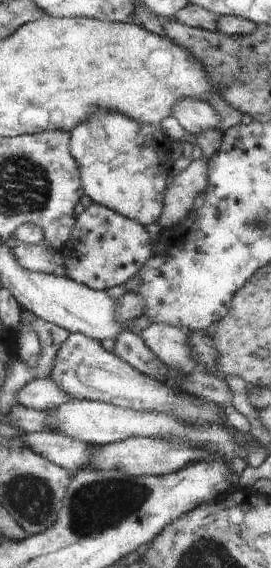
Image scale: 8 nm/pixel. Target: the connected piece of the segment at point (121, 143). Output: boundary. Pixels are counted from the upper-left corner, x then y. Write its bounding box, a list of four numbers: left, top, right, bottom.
[72,109,173,226]

